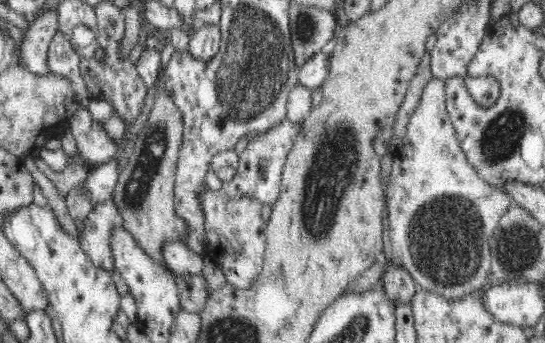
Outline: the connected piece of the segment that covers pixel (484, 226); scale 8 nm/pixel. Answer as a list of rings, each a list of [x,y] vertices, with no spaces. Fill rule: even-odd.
[[[432,77],[413,112],[401,147],[394,151],[392,170],[386,188],[389,238],[392,252],[410,272],[419,289],[442,297],[461,298],[488,285],[490,236],[513,202],[507,192],[487,184],[467,162],[465,153],[446,109],[443,80]]]

